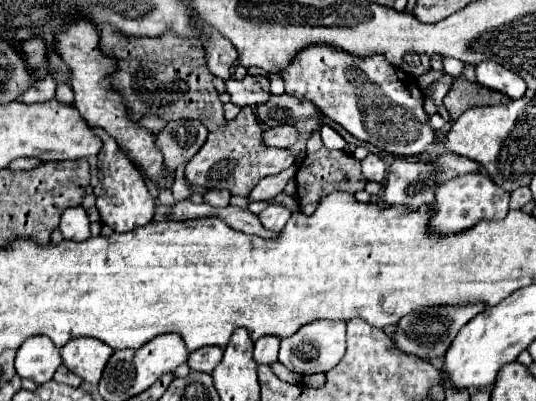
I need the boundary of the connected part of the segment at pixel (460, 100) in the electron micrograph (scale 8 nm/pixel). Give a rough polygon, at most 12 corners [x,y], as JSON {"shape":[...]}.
{"shape":[[456,78],[444,96],[452,120],[468,108],[510,104],[510,96]]}

